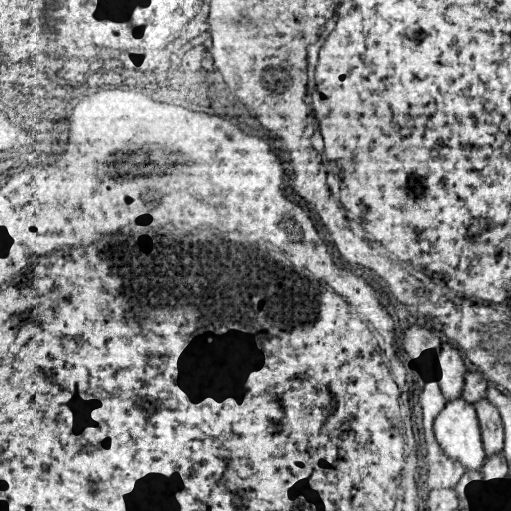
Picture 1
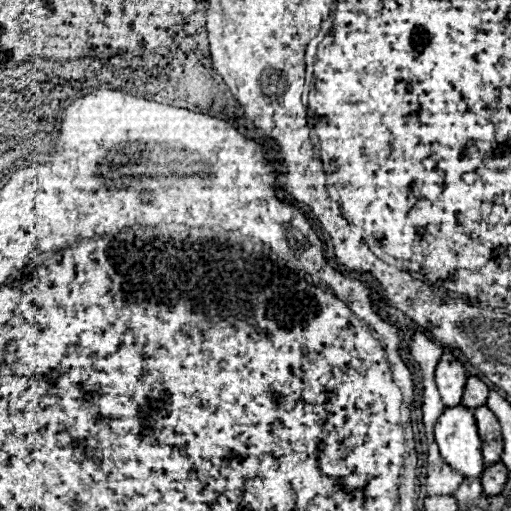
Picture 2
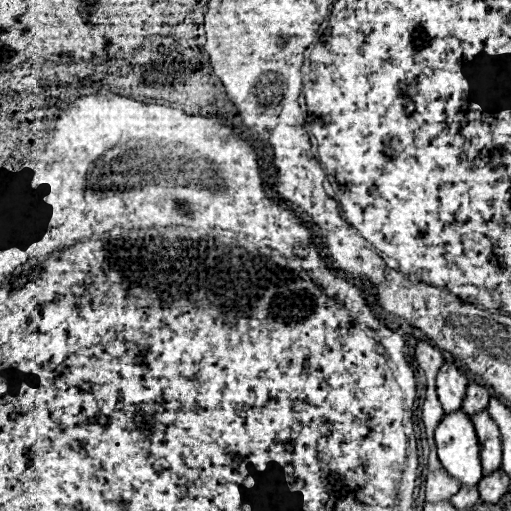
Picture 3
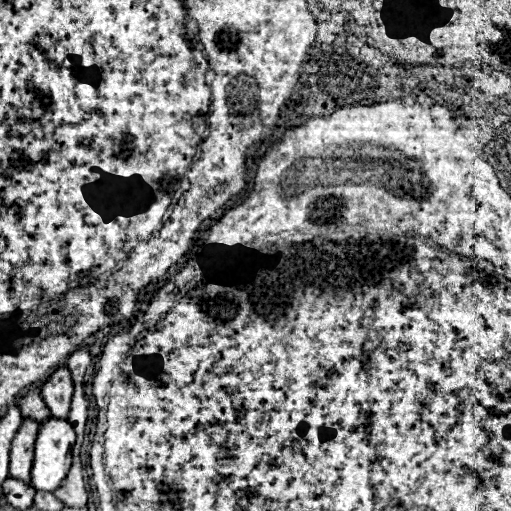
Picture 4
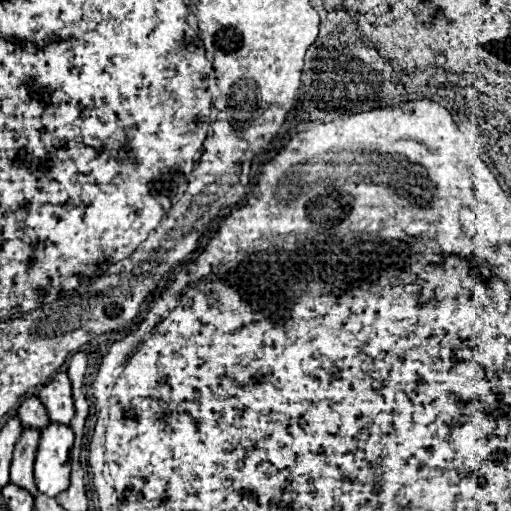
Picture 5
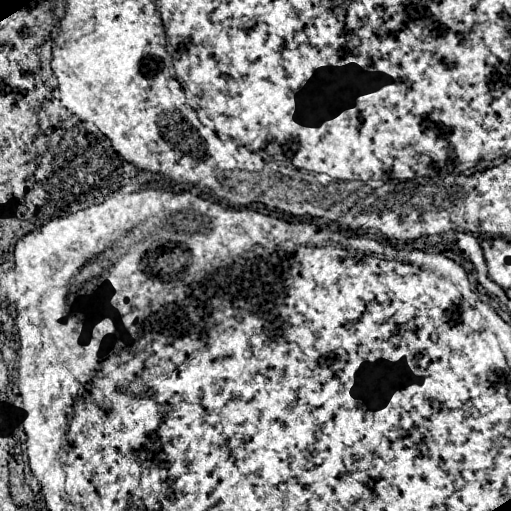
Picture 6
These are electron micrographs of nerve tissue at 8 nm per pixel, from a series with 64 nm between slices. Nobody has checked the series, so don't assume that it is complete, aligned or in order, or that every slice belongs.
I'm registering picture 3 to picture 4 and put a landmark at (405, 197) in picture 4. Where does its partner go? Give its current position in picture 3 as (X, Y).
(105, 197)

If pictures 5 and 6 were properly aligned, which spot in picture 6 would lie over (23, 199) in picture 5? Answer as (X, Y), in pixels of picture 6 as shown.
(409, 73)

